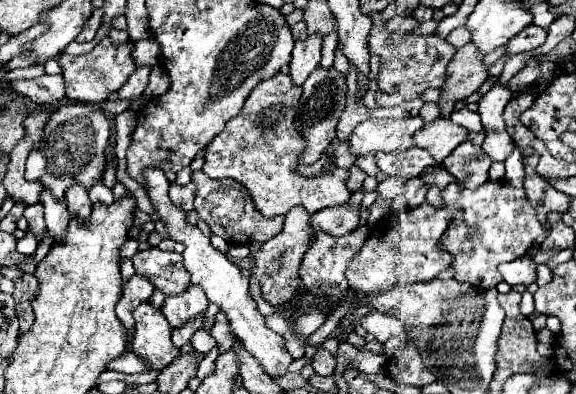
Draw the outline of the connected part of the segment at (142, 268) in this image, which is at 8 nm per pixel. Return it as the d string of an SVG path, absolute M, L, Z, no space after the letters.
M157 247L147 251L137 251L133 255L133 267L135 273L141 277L147 277L155 289L163 291L167 297L182 293L190 285L190 275L183 265L183 257L180 253L161 251Z

